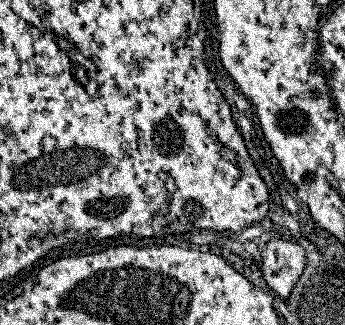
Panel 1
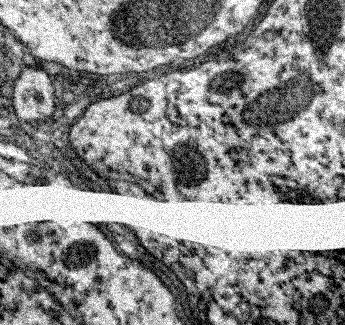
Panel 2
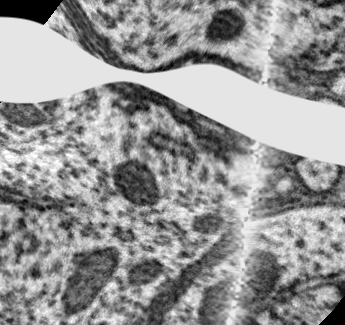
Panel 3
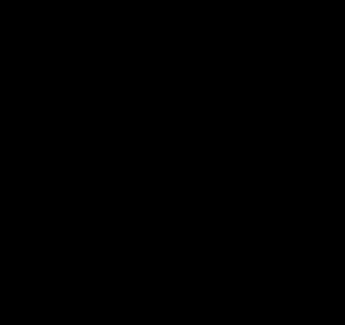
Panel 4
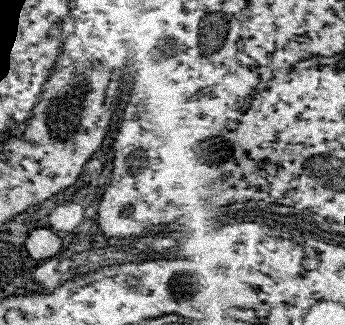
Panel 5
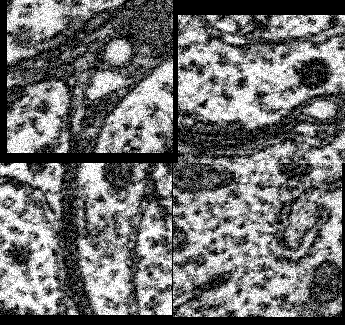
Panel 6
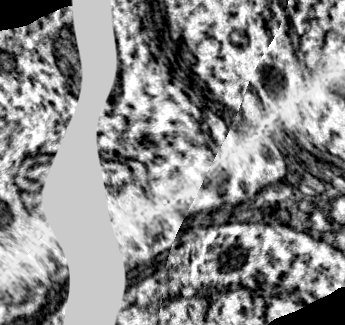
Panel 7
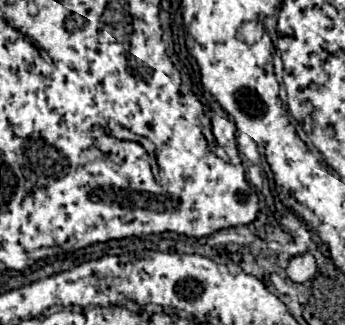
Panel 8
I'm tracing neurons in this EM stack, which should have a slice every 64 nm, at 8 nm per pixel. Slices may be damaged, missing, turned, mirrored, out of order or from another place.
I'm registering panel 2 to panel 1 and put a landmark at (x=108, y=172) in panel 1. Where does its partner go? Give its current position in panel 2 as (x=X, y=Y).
(x=228, y=113)

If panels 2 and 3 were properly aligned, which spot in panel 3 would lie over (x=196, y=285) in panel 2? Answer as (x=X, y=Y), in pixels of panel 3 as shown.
(x=104, y=100)

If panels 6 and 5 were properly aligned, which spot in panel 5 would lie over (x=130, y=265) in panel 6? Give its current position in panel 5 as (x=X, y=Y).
(x=76, y=32)

